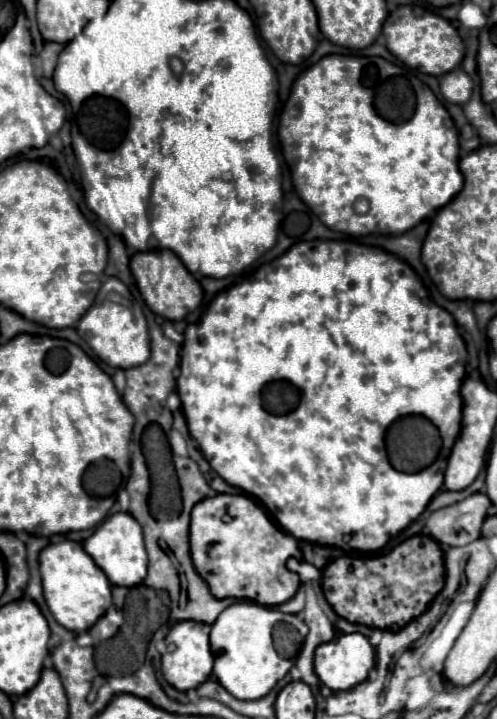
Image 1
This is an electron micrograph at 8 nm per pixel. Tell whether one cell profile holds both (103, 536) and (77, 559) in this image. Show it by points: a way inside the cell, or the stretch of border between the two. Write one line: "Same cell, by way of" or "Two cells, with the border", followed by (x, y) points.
Two cells, with the border (82, 543), (86, 553), (93, 558), (93, 562), (96, 562), (97, 566), (101, 567), (101, 570), (105, 571), (106, 577), (112, 585)

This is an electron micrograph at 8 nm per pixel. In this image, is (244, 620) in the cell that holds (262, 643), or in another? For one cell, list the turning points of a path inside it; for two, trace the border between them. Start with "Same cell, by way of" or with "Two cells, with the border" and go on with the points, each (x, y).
Same cell, by way of (255, 630)

